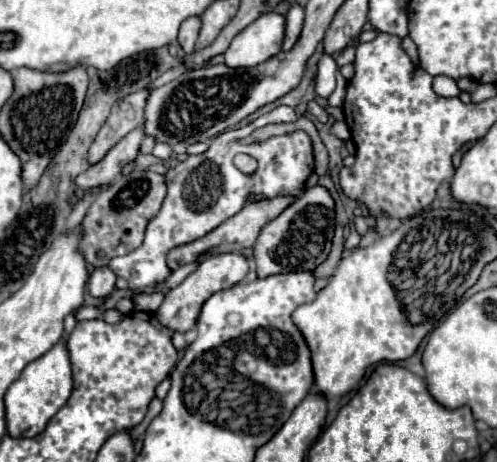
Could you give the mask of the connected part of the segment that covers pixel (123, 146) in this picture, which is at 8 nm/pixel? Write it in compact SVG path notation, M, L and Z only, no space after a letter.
M140 123L136 129L132 129L126 137L122 137L98 163L94 163L88 171L78 175L78 189L86 187L98 187L114 181L122 167L136 159L140 155L140 143L144 139L144 123Z

